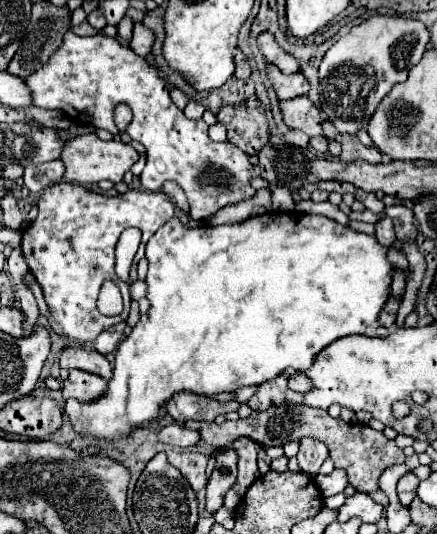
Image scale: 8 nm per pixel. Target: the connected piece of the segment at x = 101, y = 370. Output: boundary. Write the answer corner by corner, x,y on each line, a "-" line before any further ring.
70,346
64,348
60,354
60,366
62,368
78,368
78,370
86,370
92,374
98,374
106,380
112,378
112,366
106,360
106,356
102,356
100,352
92,350
92,348
84,348
84,346

